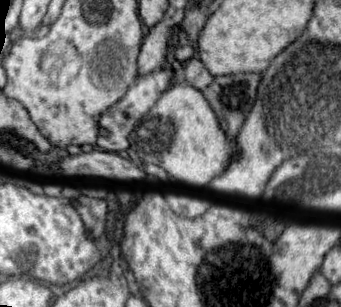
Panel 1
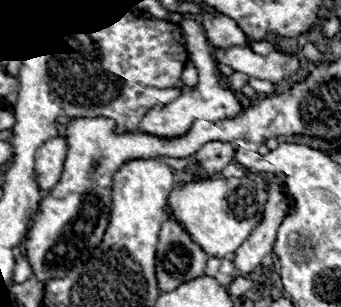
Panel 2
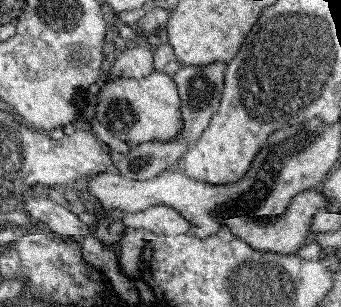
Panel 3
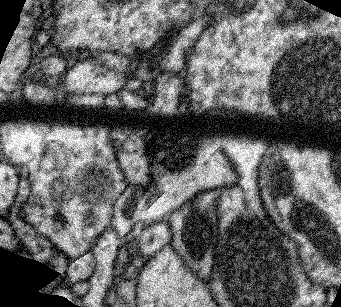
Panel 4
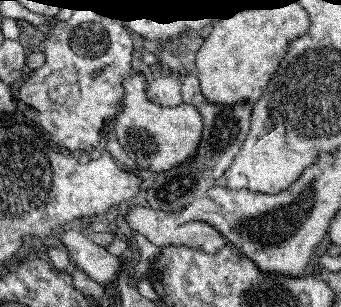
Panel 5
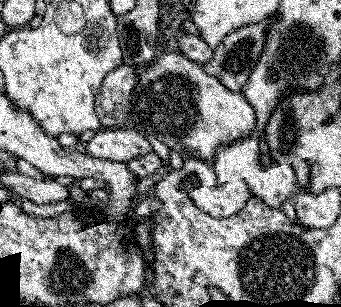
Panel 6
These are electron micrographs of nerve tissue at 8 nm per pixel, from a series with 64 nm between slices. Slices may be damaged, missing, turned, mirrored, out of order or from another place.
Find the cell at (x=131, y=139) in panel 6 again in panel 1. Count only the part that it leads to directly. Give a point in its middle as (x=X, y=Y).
(x=108, y=165)

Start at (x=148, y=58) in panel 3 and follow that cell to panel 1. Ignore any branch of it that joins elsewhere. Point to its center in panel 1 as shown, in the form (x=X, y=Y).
(x=115, y=126)

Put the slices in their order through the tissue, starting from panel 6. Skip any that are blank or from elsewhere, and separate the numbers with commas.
6, 4, 1, 2, 3, 5

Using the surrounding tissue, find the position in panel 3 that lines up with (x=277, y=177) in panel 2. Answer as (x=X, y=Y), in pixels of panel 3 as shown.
(x=83, y=129)

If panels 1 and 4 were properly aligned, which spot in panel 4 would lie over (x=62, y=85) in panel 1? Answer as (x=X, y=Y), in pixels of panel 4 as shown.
(x=66, y=144)

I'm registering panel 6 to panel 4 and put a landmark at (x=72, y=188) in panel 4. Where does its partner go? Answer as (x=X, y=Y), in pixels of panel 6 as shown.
(x=78, y=26)

